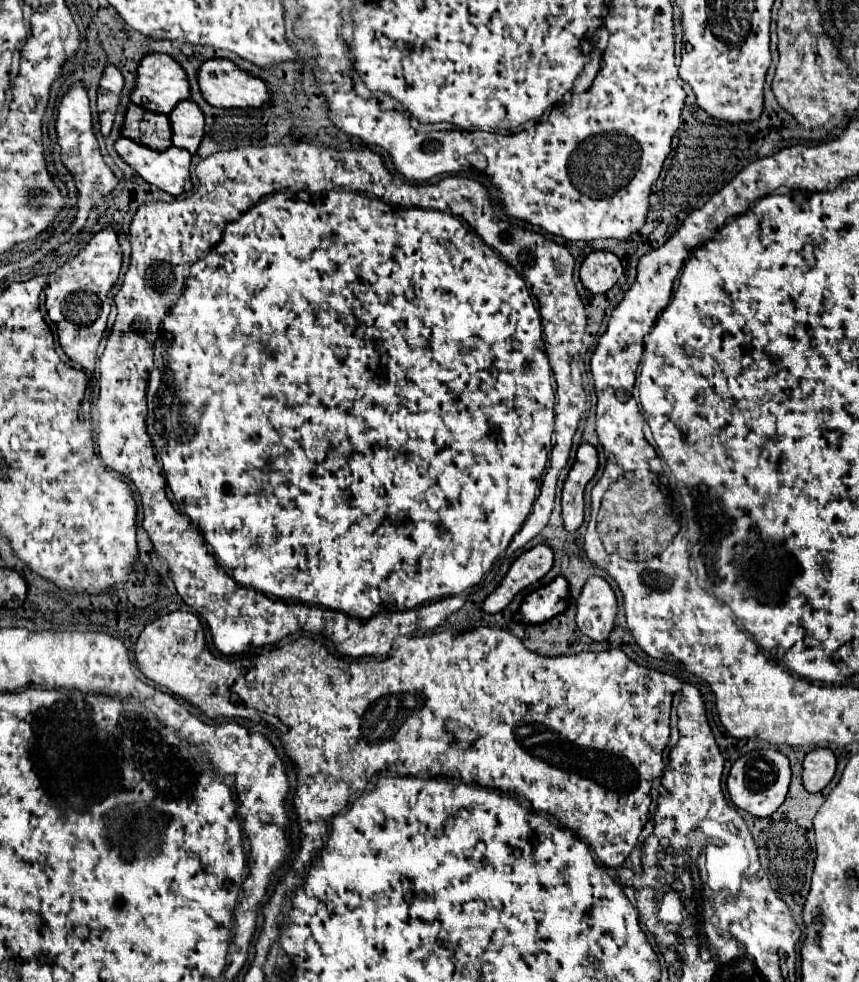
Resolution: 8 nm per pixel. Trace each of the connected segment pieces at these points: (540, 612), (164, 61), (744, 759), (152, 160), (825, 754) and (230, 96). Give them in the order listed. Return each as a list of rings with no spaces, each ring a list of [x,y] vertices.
[[[564,576],[554,578],[548,586],[528,594],[516,612],[516,620],[524,624],[542,624],[570,606],[570,588]]]
[[[148,54],[138,66],[138,82],[130,98],[146,110],[170,114],[178,102],[190,98],[188,76],[168,54]]]
[[[768,748],[768,750],[752,750],[744,756],[740,756],[728,776],[728,792],[730,792],[730,800],[750,812],[752,816],[758,818],[766,818],[770,814],[774,814],[778,810],[778,806],[784,802],[786,794],[788,794],[788,784],[790,784],[790,762],[786,758],[786,754],[782,754],[780,750]]]
[[[120,138],[114,148],[136,170],[138,176],[160,190],[180,196],[192,188],[190,152],[176,146],[170,146],[164,152],[148,150],[146,146],[128,138]]]
[[[816,748],[804,758],[802,782],[808,792],[820,792],[826,784],[830,784],[836,772],[836,756],[830,748]]]
[[[206,60],[198,72],[198,84],[202,96],[216,108],[266,108],[268,100],[272,100],[272,90],[268,88],[268,82],[246,70],[240,70],[232,60]]]

